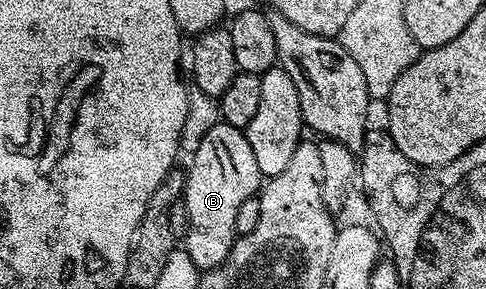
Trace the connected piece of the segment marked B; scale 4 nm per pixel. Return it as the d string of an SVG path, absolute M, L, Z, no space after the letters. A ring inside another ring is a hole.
M222 121L217 122L215 128L211 128L211 132L207 132L203 144L199 144L199 152L195 152L188 162L183 201L187 208L189 227L183 239L183 248L198 271L204 272L214 270L216 266L223 264L223 260L227 260L238 237L235 220L238 219L239 208L245 200L254 197L260 191L263 179L259 172L259 164L255 164L255 152L251 152L251 144L245 131Z

